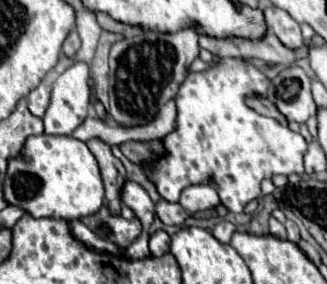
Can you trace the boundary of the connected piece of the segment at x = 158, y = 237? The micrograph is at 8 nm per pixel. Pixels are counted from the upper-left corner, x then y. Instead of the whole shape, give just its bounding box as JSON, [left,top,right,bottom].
[149,231,169,257]

